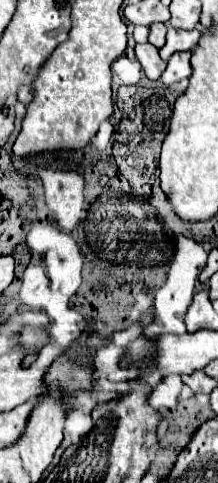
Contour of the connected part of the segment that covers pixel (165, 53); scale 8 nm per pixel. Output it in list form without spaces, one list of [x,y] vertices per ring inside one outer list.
[[[170,28],[166,36],[166,44],[160,48],[160,58],[168,60],[174,52],[184,52],[184,50],[194,50],[194,46],[200,40],[198,30],[176,30]]]

